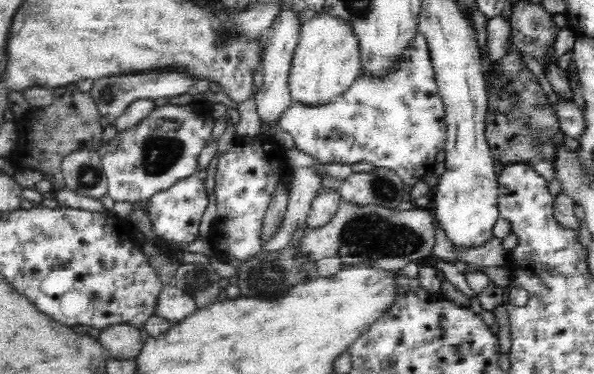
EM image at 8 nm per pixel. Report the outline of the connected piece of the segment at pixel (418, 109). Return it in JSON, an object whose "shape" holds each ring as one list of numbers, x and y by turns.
{"shape":[[417,28,397,58,383,67,383,72,363,71,350,88,327,100,325,104,291,103,284,110,279,125,294,138,294,148,309,154,322,165,371,162,375,167,397,173,405,185,413,185,423,180,436,161,437,152,443,150,446,142,445,107,442,98,438,96,435,71,425,35]]}

